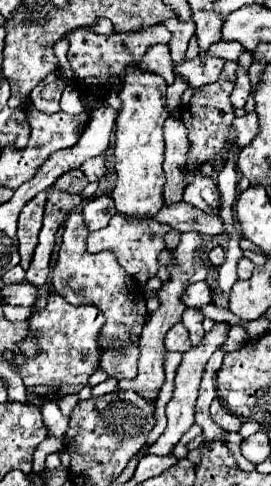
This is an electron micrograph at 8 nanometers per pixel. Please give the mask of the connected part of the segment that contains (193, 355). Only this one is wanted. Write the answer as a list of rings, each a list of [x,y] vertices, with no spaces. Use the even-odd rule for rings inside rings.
[[[215,322],[213,328],[203,336],[203,340],[199,342],[199,346],[193,346],[189,352],[183,354],[183,362],[181,362],[181,366],[177,370],[177,376],[175,376],[173,398],[167,404],[167,428],[157,438],[157,442],[149,448],[151,454],[169,456],[173,452],[173,446],[181,440],[181,436],[195,424],[195,405],[198,398],[199,384],[201,384],[201,376],[203,376],[203,370],[205,370],[205,364],[211,358],[211,354],[225,342],[227,332],[229,332],[229,326],[225,322]]]

